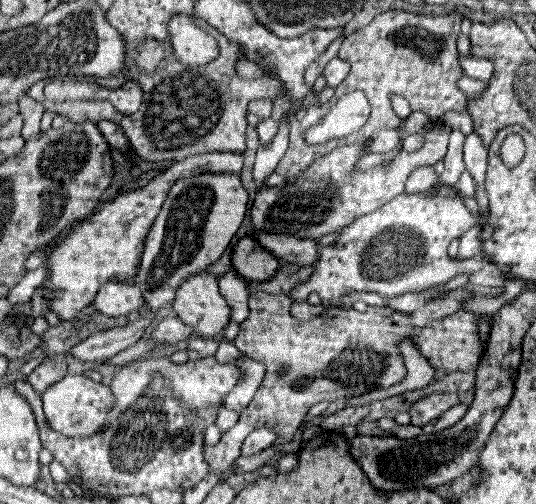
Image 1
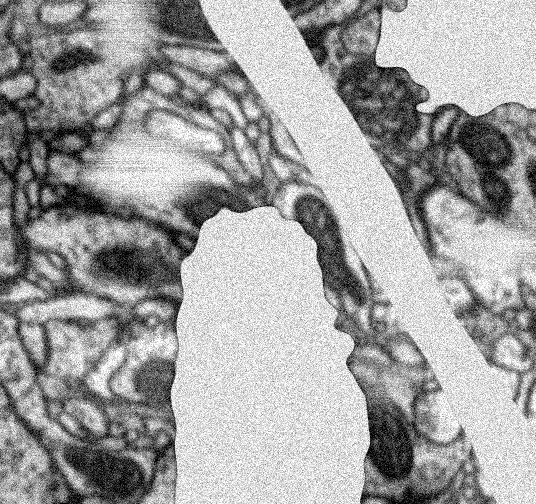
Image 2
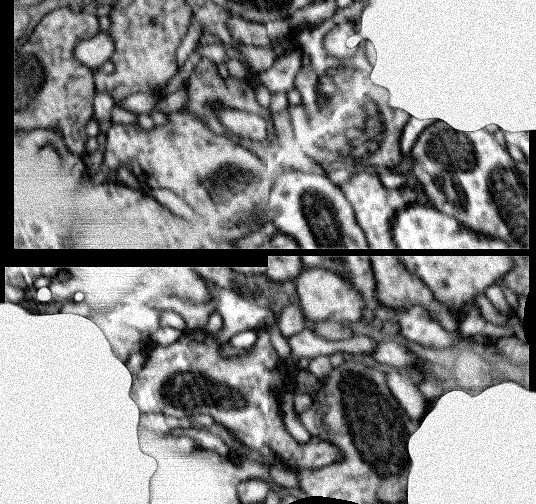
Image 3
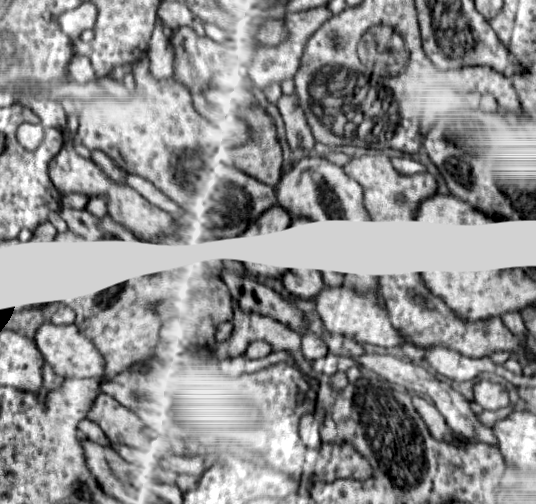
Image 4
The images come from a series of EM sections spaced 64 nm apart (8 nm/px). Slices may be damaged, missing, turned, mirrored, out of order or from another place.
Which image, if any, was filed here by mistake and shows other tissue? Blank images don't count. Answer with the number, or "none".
none

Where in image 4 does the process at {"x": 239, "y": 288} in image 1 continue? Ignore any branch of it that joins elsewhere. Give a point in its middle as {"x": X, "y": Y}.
{"x": 313, "y": 348}

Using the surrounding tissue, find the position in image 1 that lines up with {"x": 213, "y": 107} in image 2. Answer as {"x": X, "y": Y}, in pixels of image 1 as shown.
{"x": 301, "y": 97}

